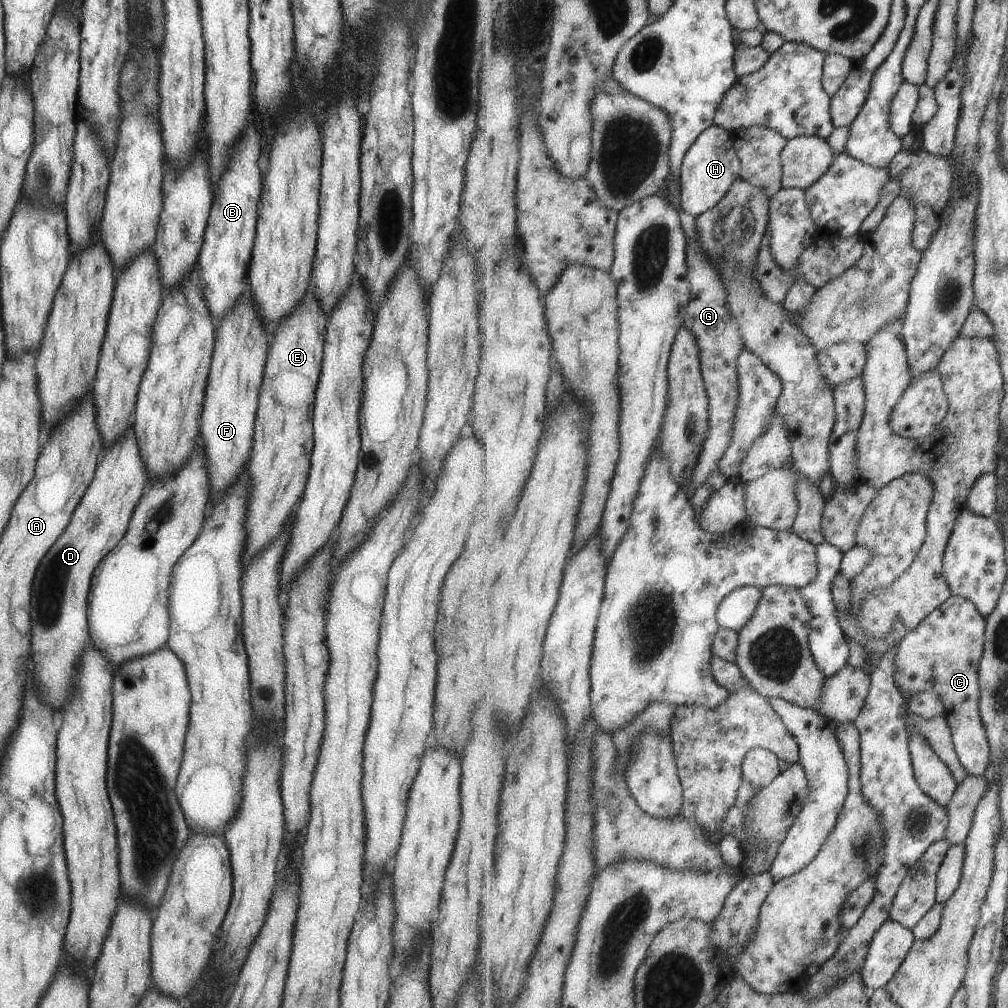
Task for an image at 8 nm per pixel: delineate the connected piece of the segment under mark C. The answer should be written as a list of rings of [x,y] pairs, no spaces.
[[[951,595],[936,611],[933,611],[915,631],[909,631],[898,644],[896,654],[896,685],[902,695],[909,700],[921,692],[935,692],[942,698],[945,705],[948,723],[953,729],[954,747],[961,757],[961,762],[970,775],[980,777],[988,770],[992,748],[989,744],[988,732],[980,713],[980,662],[984,658],[985,633],[988,621],[982,612],[965,597]]]

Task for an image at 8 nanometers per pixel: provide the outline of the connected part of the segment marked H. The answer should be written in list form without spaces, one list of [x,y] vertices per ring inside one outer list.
[[[719,125],[709,127],[688,150],[681,169],[682,209],[694,217],[702,215],[720,203],[732,184],[740,178],[741,163],[735,153],[732,132]]]

